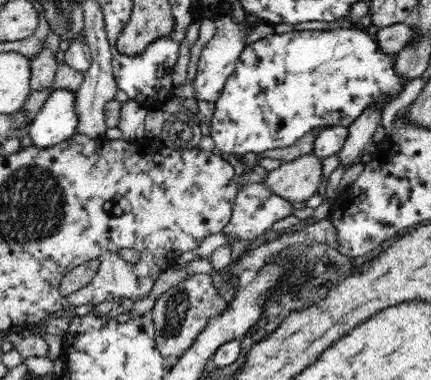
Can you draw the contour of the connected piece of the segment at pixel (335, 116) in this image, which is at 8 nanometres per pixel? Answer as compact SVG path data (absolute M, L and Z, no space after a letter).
M343 28L323 29L323 30L304 30L297 31L292 29L287 33L272 33L265 38L261 38L255 42L247 44L240 54L239 60L236 62L235 70L223 87L221 96L215 101L215 111L209 126L210 135L215 140L216 149L218 151L227 152L227 154L241 155L247 152L265 152L277 148L286 148L293 146L301 137L305 136L313 129L325 129L333 126L343 126L349 128L357 118L361 118L361 114L365 110L383 110L385 106L393 99L397 98L405 89L409 80L402 80L402 76L394 67L394 56L385 54L378 45L376 35L371 35L363 28Z

